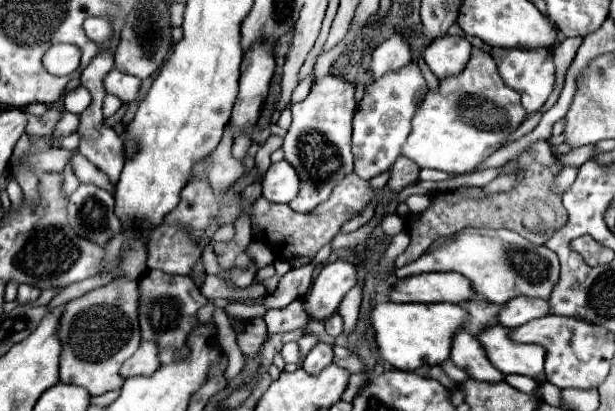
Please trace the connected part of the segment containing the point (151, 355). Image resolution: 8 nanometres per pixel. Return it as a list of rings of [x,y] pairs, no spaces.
[[[141,343],[135,355],[127,359],[127,363],[123,363],[121,375],[125,379],[135,375],[151,375],[155,369],[159,369],[157,353],[159,353],[159,347],[155,347],[155,343]]]

